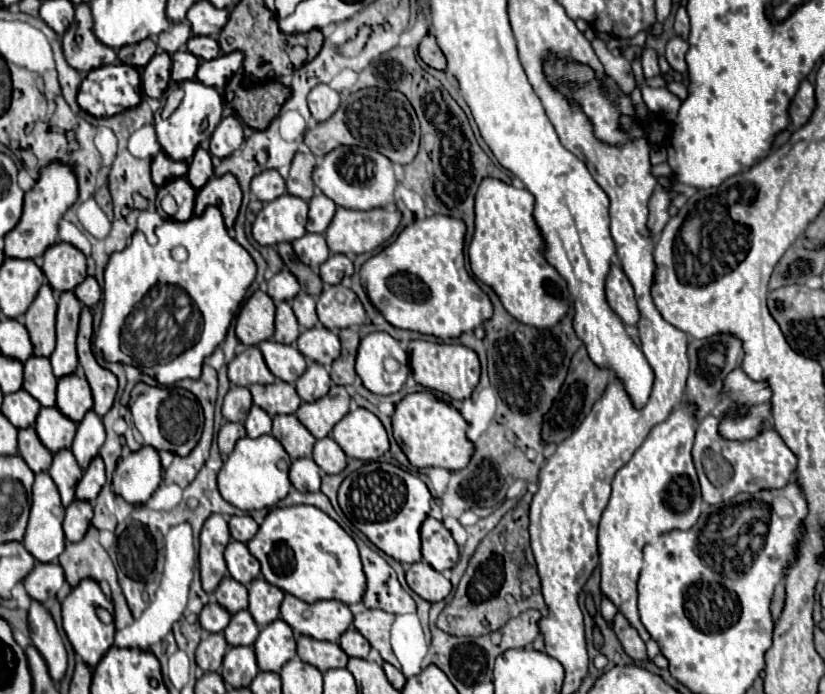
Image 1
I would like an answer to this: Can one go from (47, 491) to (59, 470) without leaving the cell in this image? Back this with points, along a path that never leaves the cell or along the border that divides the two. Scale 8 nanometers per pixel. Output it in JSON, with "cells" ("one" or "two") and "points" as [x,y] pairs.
{"cells":"two","points":[[48,472],[54,483],[56,483],[56,487],[58,487],[62,505],[65,508]]}

